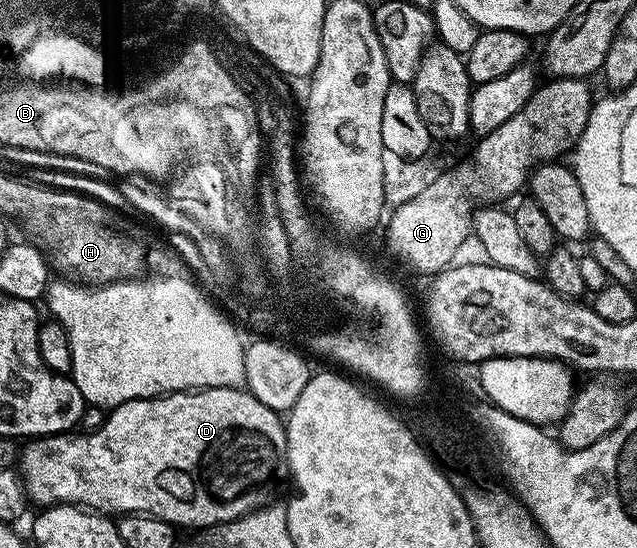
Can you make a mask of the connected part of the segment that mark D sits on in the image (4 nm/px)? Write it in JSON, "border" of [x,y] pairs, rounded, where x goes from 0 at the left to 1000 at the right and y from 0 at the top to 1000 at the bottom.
{"border":[[[383,706],[217,724],[170,748],[166,761],[171,763],[141,790],[110,786],[38,807],[30,827],[30,861],[50,920],[53,914],[58,925],[119,922],[160,940],[229,936],[273,962],[339,962],[424,920],[441,883],[455,876],[443,763],[425,743],[413,743]]]}

